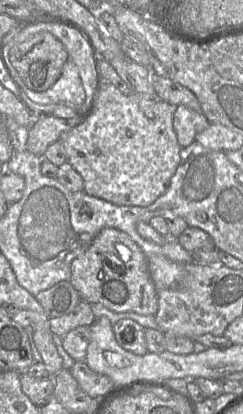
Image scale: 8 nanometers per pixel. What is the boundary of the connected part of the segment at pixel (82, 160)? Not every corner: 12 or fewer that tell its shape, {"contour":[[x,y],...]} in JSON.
{"contour":[[100,84],[59,139],[84,192],[142,207],[181,160],[176,107]]}

